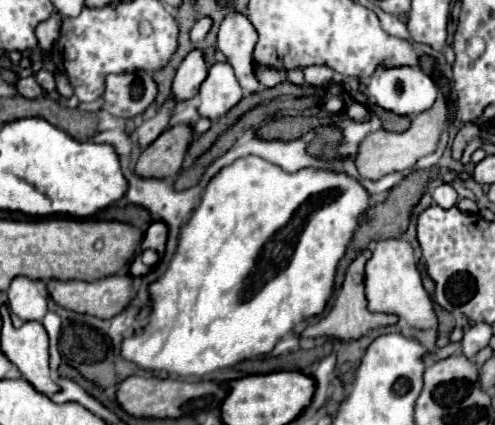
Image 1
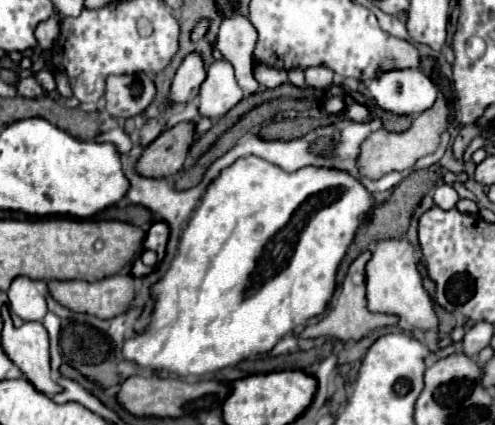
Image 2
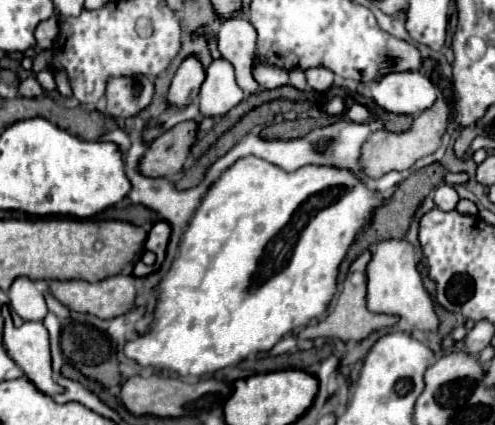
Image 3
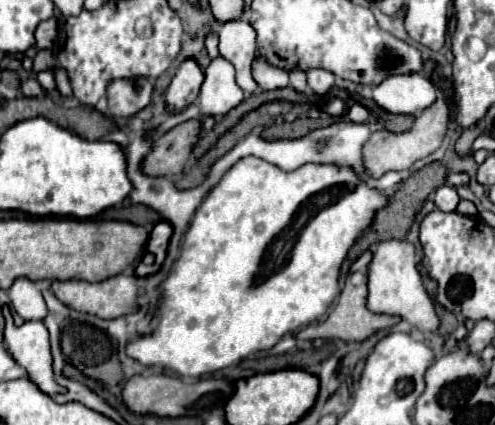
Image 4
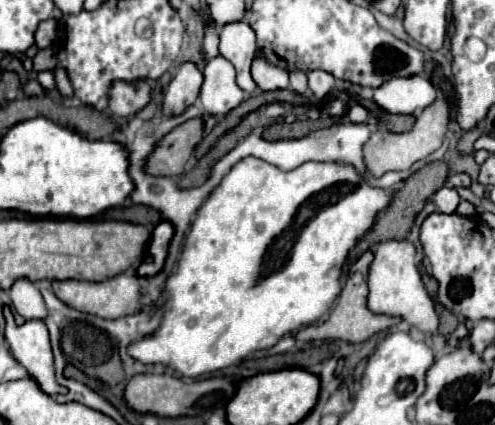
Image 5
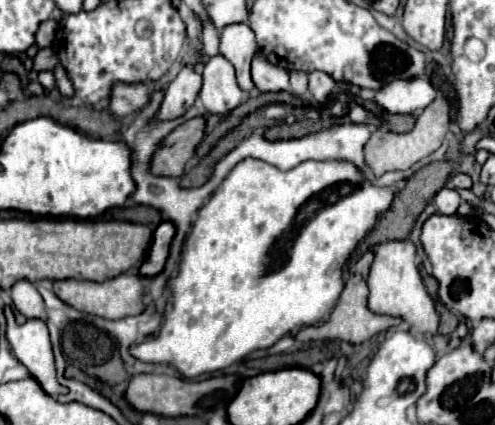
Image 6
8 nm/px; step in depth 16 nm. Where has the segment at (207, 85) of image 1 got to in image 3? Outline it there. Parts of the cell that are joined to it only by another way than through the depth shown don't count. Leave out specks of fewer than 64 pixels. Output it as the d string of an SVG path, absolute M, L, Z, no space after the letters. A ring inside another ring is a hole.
M212 60L206 68L206 80L200 88L200 112L210 118L220 118L244 98L242 88L236 84L234 66L224 60Z

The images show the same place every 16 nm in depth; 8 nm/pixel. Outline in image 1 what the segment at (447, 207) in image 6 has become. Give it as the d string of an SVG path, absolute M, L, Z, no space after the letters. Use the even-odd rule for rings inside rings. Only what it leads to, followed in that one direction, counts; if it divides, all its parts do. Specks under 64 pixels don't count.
M450 184L436 186L434 192L432 192L432 198L434 198L434 204L438 204L444 210L452 208L458 202L458 194L456 194L456 190Z

